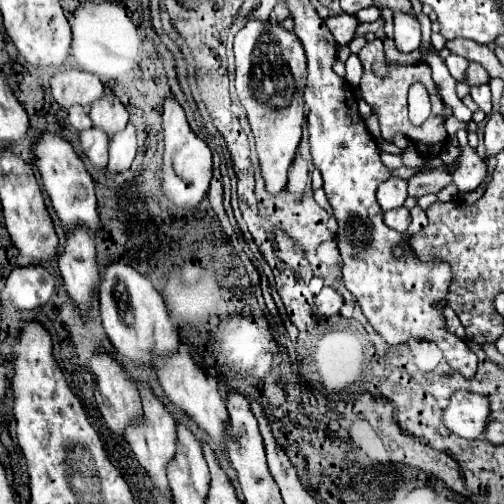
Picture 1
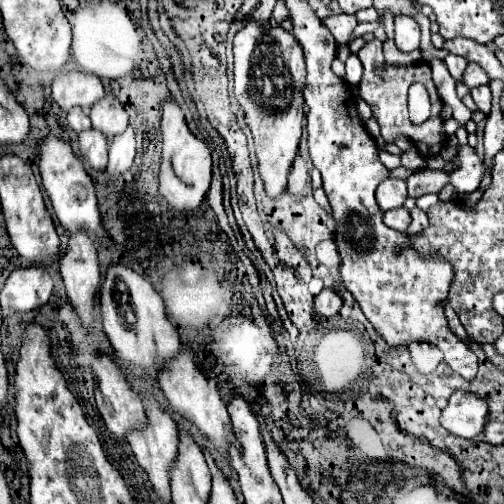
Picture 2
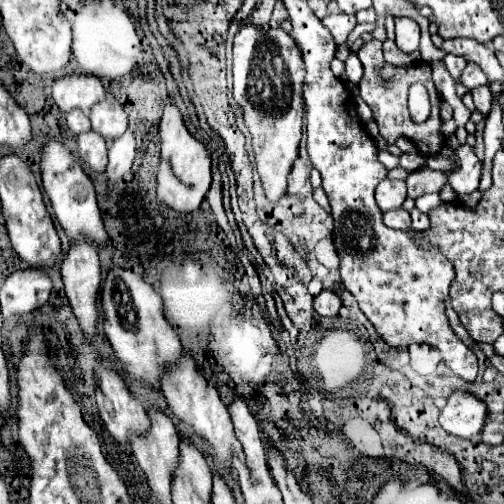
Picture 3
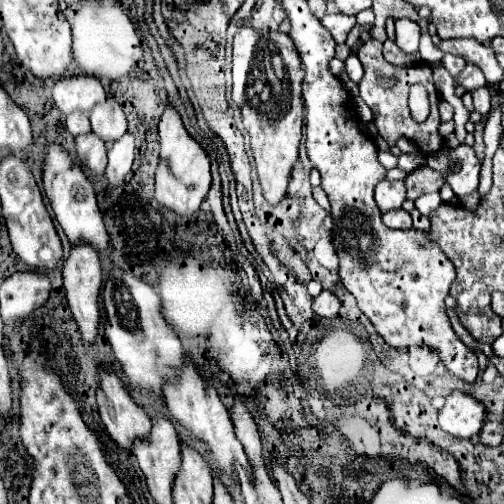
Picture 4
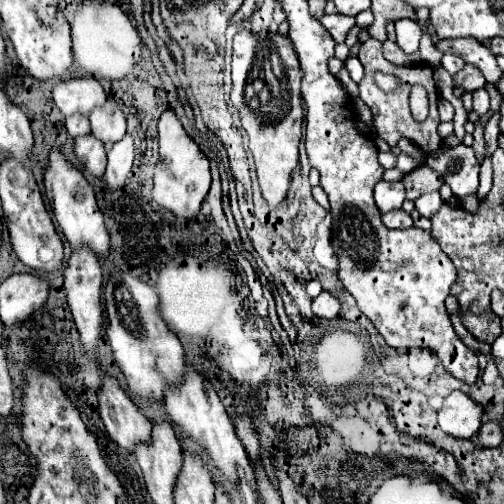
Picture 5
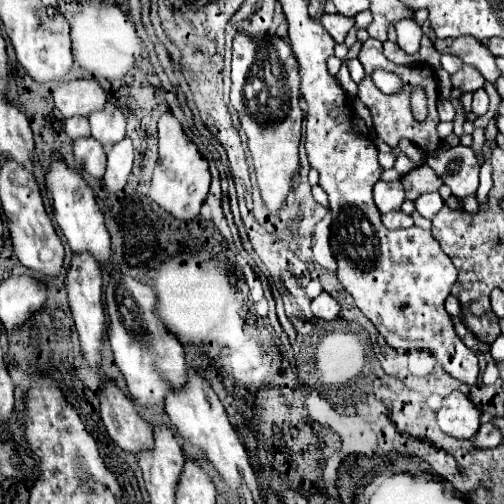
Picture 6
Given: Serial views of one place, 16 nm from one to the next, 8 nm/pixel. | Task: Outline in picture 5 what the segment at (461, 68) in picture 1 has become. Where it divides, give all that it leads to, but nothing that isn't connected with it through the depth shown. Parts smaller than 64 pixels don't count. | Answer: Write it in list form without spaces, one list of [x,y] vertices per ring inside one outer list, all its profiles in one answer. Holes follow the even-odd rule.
[[[444,54],[444,56],[442,56],[442,66],[444,66],[451,75],[455,75],[458,73],[458,70],[464,66],[464,62],[462,62],[458,56],[454,56],[454,54]]]

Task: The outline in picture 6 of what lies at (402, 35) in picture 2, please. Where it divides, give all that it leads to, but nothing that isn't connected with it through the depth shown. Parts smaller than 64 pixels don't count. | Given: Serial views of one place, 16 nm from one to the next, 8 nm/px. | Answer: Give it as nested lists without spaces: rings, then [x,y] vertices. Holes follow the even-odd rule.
[[[400,20],[396,24],[396,34],[398,34],[398,46],[406,54],[416,54],[420,50],[422,30],[420,30],[420,26],[416,22],[412,22],[412,20]]]

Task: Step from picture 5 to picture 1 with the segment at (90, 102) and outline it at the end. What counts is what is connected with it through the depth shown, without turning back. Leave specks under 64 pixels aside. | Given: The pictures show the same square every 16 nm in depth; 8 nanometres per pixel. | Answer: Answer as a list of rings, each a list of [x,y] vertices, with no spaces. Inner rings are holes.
[[[68,70],[54,74],[52,96],[64,110],[72,108],[72,104],[80,104],[84,106],[84,110],[90,110],[92,102],[104,96],[104,86],[98,80],[98,76],[92,76],[88,72]]]

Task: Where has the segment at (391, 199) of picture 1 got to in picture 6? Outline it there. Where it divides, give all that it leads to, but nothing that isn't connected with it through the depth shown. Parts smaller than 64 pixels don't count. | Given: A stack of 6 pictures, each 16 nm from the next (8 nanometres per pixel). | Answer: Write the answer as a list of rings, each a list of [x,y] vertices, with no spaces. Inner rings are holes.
[[[400,180],[394,182],[378,182],[374,186],[374,202],[382,214],[398,210],[404,202],[404,188]]]

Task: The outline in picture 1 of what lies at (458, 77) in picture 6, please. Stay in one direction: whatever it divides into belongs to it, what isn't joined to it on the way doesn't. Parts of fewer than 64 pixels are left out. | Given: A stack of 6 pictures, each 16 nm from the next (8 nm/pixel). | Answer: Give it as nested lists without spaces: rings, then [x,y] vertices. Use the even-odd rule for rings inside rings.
[[[470,62],[464,82],[466,82],[468,86],[480,86],[480,84],[488,84],[488,80],[490,80],[490,78],[488,78],[488,72],[486,72],[480,64]]]

